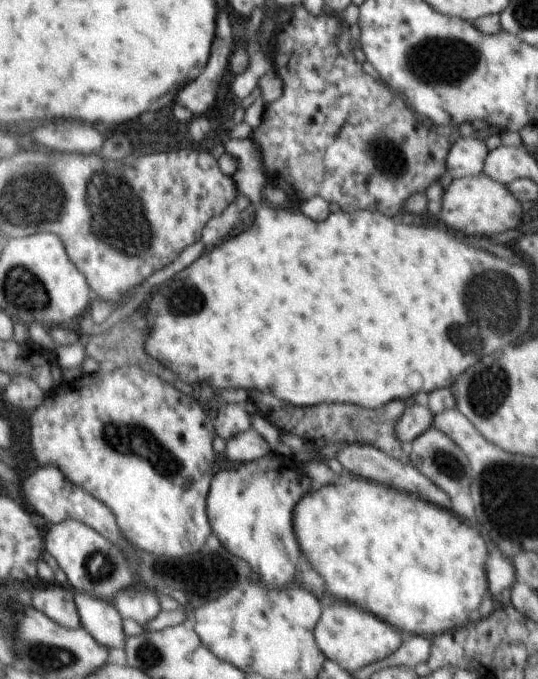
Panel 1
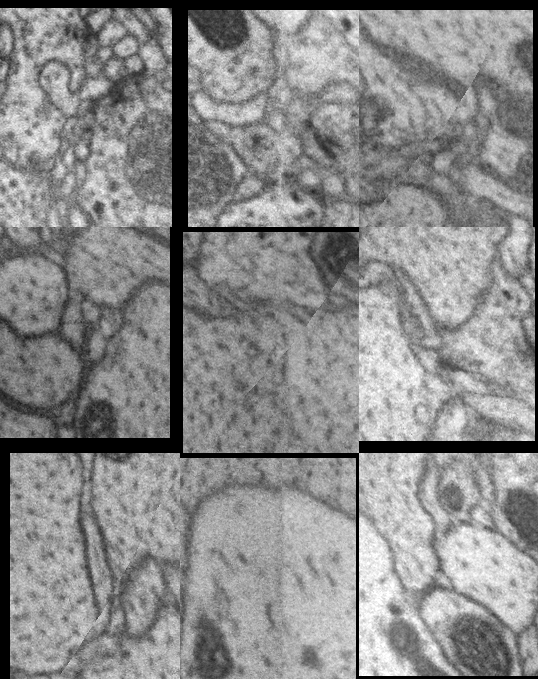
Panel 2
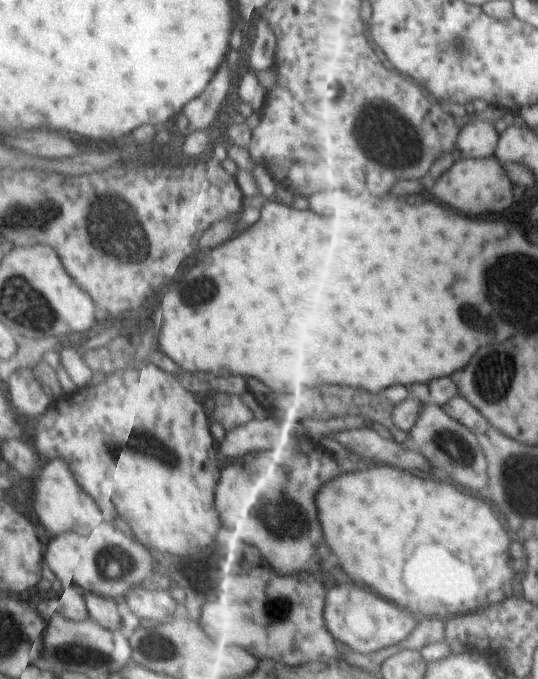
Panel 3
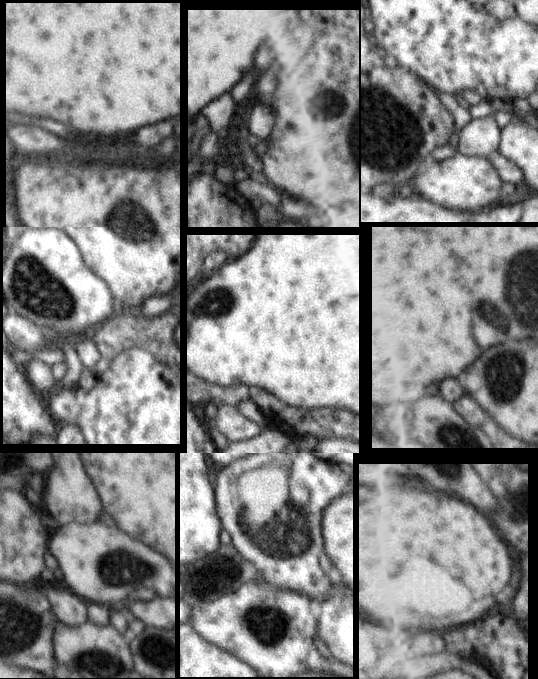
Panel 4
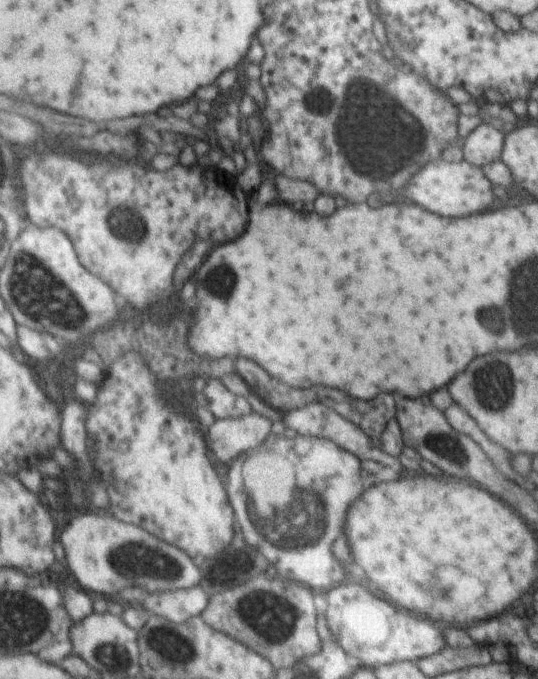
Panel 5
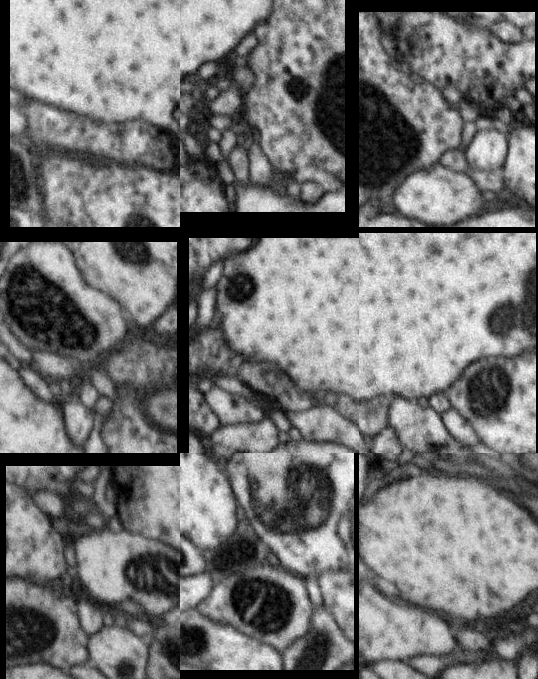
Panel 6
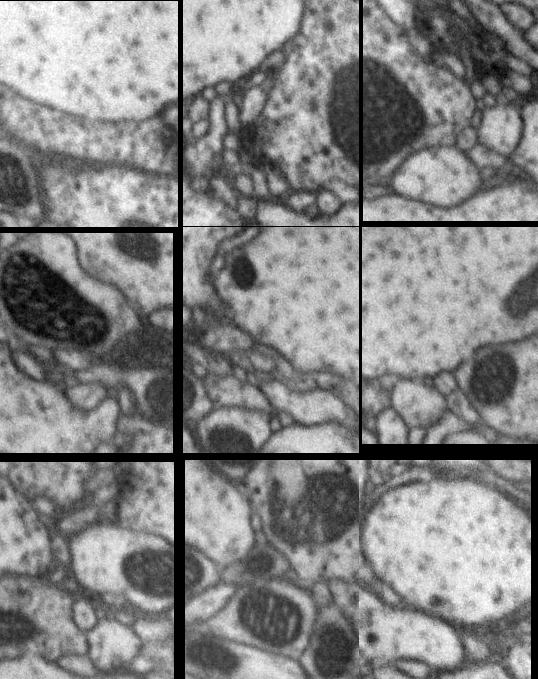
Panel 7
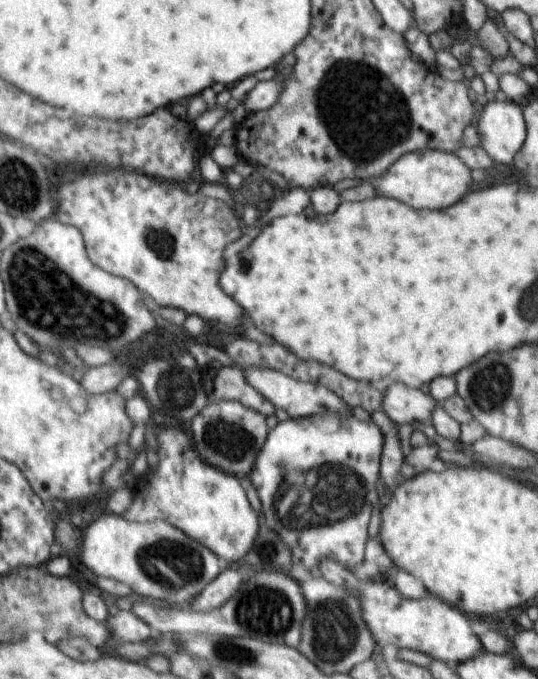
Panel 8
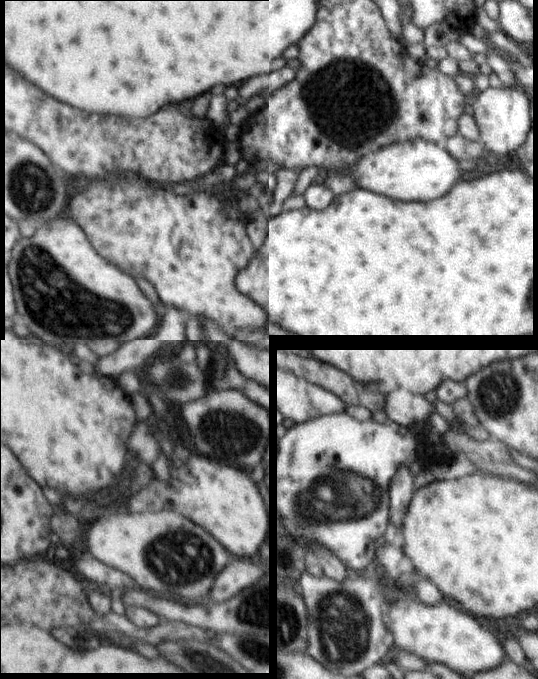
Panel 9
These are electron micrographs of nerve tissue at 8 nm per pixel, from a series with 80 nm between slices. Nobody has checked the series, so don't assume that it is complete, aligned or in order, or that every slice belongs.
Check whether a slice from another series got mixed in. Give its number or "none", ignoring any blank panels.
2

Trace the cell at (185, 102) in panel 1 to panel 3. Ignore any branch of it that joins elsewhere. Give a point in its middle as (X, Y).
(202, 113)

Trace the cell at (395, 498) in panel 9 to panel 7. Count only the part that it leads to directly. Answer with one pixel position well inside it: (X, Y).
(392, 432)

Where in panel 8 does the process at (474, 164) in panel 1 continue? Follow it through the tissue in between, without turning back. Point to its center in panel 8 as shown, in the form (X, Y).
(501, 132)

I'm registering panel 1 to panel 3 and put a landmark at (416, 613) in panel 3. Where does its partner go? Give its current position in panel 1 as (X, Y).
(412, 626)

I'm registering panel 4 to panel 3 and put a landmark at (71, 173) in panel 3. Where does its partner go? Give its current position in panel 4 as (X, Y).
(83, 170)

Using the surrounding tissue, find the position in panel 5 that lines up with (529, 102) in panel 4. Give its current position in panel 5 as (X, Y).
(529, 114)

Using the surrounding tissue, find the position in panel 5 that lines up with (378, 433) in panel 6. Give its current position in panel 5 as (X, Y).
(381, 427)

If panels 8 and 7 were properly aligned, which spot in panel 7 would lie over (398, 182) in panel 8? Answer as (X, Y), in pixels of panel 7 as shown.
(402, 177)

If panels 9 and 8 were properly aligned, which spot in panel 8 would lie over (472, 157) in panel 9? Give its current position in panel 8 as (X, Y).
(477, 162)

